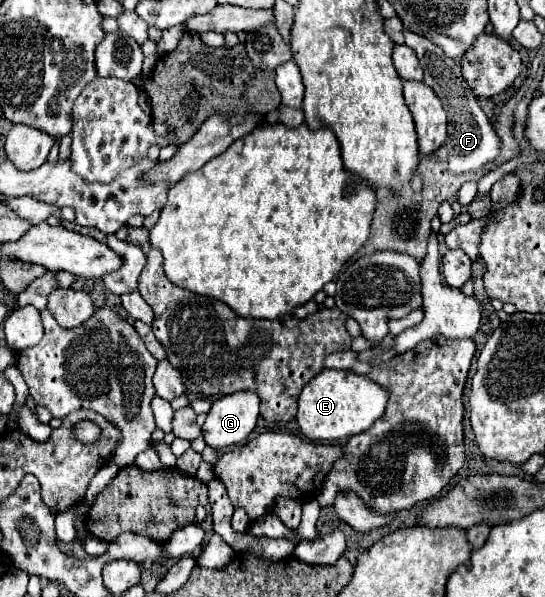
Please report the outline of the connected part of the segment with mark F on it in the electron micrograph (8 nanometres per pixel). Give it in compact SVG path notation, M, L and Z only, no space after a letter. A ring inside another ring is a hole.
M404 30L404 44L418 54L420 66L424 70L422 82L438 94L438 98L444 104L444 110L448 112L448 138L444 144L448 150L448 172L452 176L462 176L492 166L500 156L500 138L488 116L478 106L472 88L468 86L460 72L460 66L452 58L448 58L434 42L410 30Z

